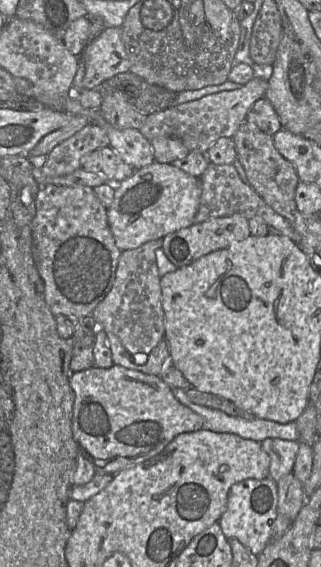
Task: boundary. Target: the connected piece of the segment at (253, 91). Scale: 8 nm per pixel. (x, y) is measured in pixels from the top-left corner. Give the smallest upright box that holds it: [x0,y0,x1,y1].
[139,77,268,153]

